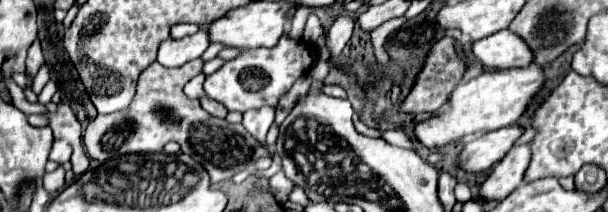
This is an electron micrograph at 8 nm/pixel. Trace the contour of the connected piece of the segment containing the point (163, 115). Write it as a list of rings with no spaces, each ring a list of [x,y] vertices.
[[[193,59],[179,69],[165,69],[157,61],[151,63],[141,75],[137,93],[131,105],[123,111],[97,115],[85,129],[83,143],[91,159],[107,161],[113,155],[125,153],[159,153],[169,141],[177,141],[181,151],[195,157],[197,163],[209,173],[211,183],[231,179],[243,169],[245,163],[251,163],[259,157],[269,157],[267,149],[261,147],[243,125],[231,125],[225,119],[211,117],[197,99],[189,99],[183,93],[183,85],[201,73],[203,61]]]

